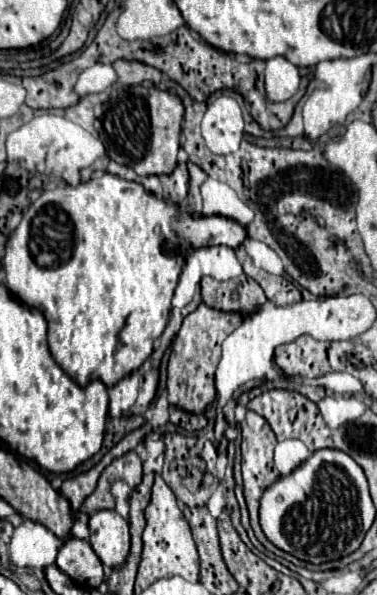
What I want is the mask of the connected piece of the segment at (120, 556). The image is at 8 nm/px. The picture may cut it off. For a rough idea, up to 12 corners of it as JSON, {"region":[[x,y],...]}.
{"region":[[115,510],[89,518],[91,546],[107,568],[129,554],[129,524]]}

